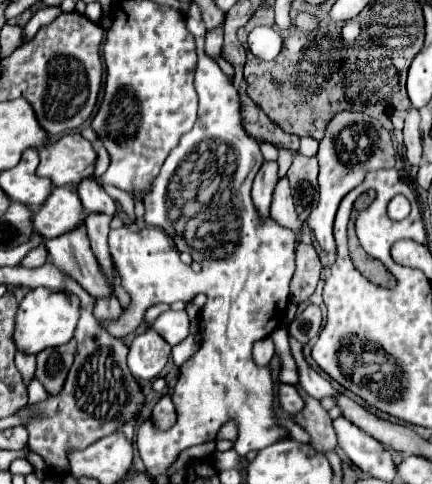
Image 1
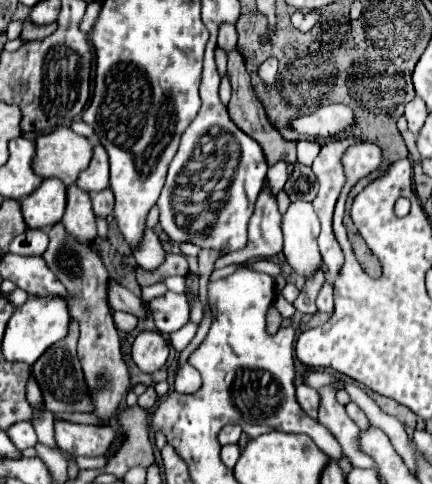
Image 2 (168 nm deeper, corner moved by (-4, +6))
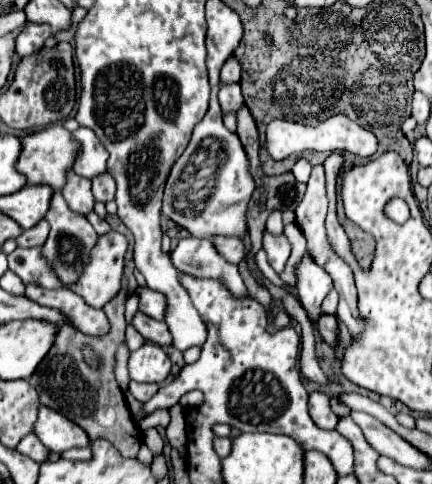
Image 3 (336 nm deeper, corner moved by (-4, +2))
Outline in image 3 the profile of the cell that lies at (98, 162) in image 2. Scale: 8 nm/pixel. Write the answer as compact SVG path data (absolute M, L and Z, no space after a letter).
M78 126L76 132L72 132L72 138L80 144L80 152L74 160L74 172L84 178L94 178L104 172L108 152L104 144L96 138L96 134L90 128Z

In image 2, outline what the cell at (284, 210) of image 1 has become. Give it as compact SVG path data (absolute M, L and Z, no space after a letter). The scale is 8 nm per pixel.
M292 202L282 216L282 234L284 234L284 256L288 264L302 276L310 276L322 268L322 256L316 244L320 234L320 222L312 208L306 202Z

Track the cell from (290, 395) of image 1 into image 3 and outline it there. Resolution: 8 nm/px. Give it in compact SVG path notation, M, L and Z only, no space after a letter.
M312 392L310 394L310 416L314 424L322 430L334 430L338 416L330 410L330 400L322 392Z

